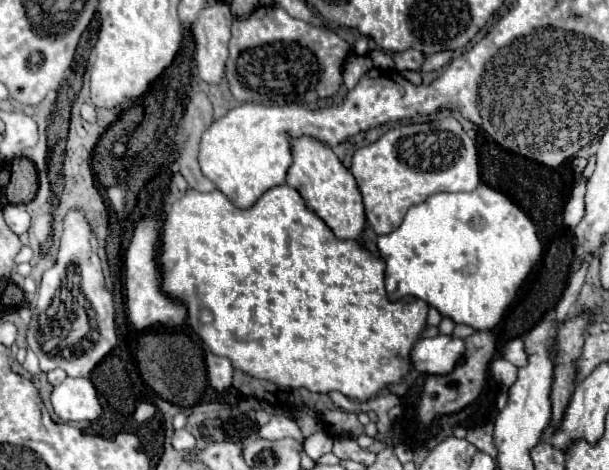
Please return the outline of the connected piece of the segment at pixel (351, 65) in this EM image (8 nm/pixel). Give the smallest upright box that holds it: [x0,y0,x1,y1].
[343,56,373,90]

